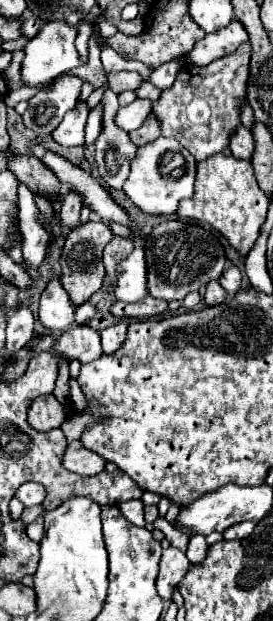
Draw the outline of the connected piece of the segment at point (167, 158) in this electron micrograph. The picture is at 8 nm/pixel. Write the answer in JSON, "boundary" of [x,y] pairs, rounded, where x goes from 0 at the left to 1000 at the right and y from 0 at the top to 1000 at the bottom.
{"boundary":[[[586,219],[535,235],[513,235],[491,258],[469,290],[454,293],[454,309],[469,319],[542,345],[645,345],[652,325],[711,312],[711,283],[718,258],[711,251],[637,222]]]}

